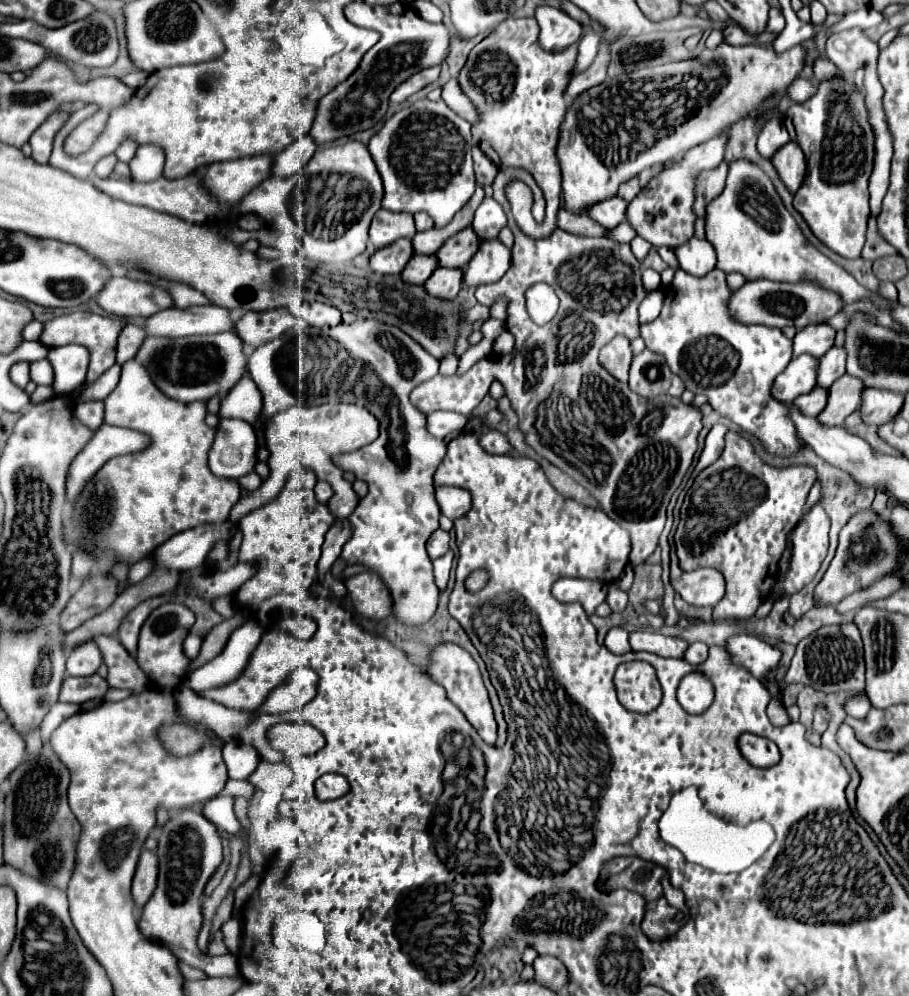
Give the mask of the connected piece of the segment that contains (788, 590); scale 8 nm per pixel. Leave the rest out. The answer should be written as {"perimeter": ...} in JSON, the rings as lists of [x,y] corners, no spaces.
{"perimeter":[[[813,506],[799,520],[799,524],[789,532],[789,540],[791,540],[789,568],[787,568],[785,574],[779,574],[779,580],[773,586],[773,594],[769,594],[771,602],[775,600],[775,596],[791,596],[791,594],[799,592],[803,586],[807,586],[815,578],[815,574],[817,574],[823,558],[827,556],[827,546],[829,546],[827,534],[829,534],[829,516],[825,514],[825,510],[821,506]]]}

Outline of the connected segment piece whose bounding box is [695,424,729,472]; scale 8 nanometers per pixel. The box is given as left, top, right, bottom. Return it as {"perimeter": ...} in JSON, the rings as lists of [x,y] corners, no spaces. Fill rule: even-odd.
{"perimeter":[[[715,424],[713,428],[711,428],[711,432],[707,434],[707,440],[705,440],[705,448],[703,448],[703,452],[701,452],[701,458],[699,458],[699,464],[697,464],[697,472],[701,472],[703,468],[707,468],[709,464],[713,464],[719,456],[721,456],[721,452],[723,452],[723,448],[725,448],[725,434],[729,432],[729,428],[727,426],[723,426],[723,424]]]}

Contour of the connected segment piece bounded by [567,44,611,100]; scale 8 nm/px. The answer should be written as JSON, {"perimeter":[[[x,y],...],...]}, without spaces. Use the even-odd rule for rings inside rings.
{"perimeter":[[[601,44],[595,62],[593,62],[587,70],[583,70],[583,72],[579,72],[579,74],[575,74],[575,76],[571,78],[571,82],[569,82],[569,86],[567,86],[567,94],[569,94],[573,100],[575,100],[581,92],[585,92],[585,90],[601,84],[601,82],[607,78],[609,48],[611,48],[611,44]]]}

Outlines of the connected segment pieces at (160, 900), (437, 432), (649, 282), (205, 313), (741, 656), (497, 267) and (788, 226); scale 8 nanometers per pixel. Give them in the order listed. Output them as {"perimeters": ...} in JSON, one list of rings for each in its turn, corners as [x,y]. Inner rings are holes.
{"perimeters":[[[[185,808],[177,814],[171,814],[169,822],[161,826],[157,856],[159,882],[151,900],[143,908],[143,916],[139,922],[139,930],[143,932],[143,936],[165,944],[179,960],[203,970],[209,978],[239,976],[239,964],[233,954],[210,956],[197,948],[197,936],[203,924],[201,896],[205,884],[223,862],[221,836],[215,824],[211,824],[201,812],[193,808]]],[[[433,412],[429,414],[427,430],[437,438],[445,438],[451,432],[463,432],[465,424],[469,424],[473,418],[475,416],[443,416],[443,412]]],[[[645,268],[645,270],[643,270],[643,286],[645,286],[647,292],[659,288],[659,286],[661,286],[661,278],[659,278],[659,274],[657,274],[655,270],[651,270],[651,268]]],[[[205,304],[205,306],[191,306],[185,310],[167,308],[157,312],[155,316],[147,318],[145,330],[153,336],[193,336],[193,334],[217,334],[229,332],[233,328],[229,310]]],[[[750,634],[733,636],[727,642],[727,650],[737,664],[745,666],[757,678],[763,678],[781,660],[781,650],[777,646]]],[[[497,238],[481,242],[481,248],[465,266],[463,284],[465,286],[481,286],[489,282],[497,282],[511,266],[511,248],[501,244]]],[[[741,158],[731,162],[729,166],[729,174],[725,180],[725,188],[721,192],[721,196],[717,196],[717,200],[707,204],[707,218],[705,218],[705,234],[707,240],[715,246],[717,250],[717,268],[723,272],[739,272],[743,274],[747,280],[759,280],[759,278],[767,278],[767,280],[775,280],[775,282],[799,282],[799,280],[817,280],[821,286],[841,292],[843,300],[847,304],[851,304],[853,300],[861,300],[865,296],[869,296],[873,302],[885,306],[889,304],[889,300],[883,300],[881,296],[873,294],[871,290],[863,288],[857,284],[857,280],[843,270],[839,264],[835,264],[833,260],[829,260],[823,252],[819,252],[801,232],[801,228],[797,226],[795,218],[791,216],[791,212],[783,206],[775,186],[771,184],[769,176],[753,162]]]]}

